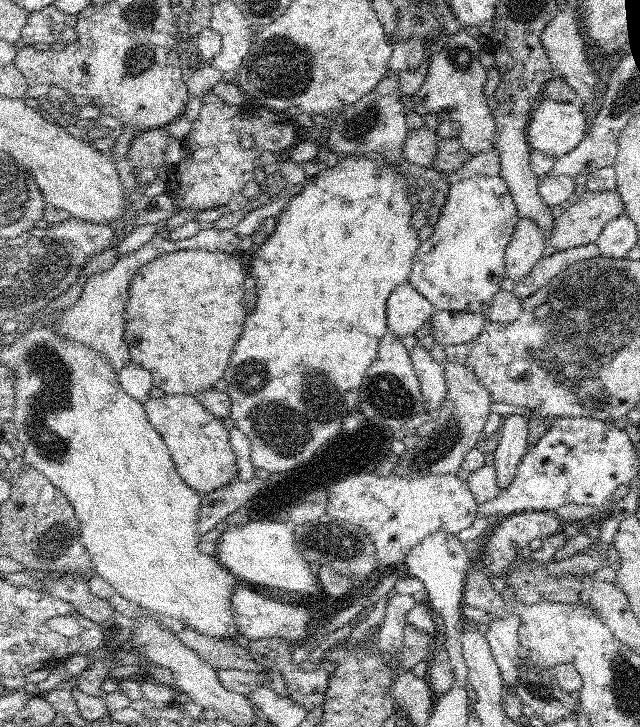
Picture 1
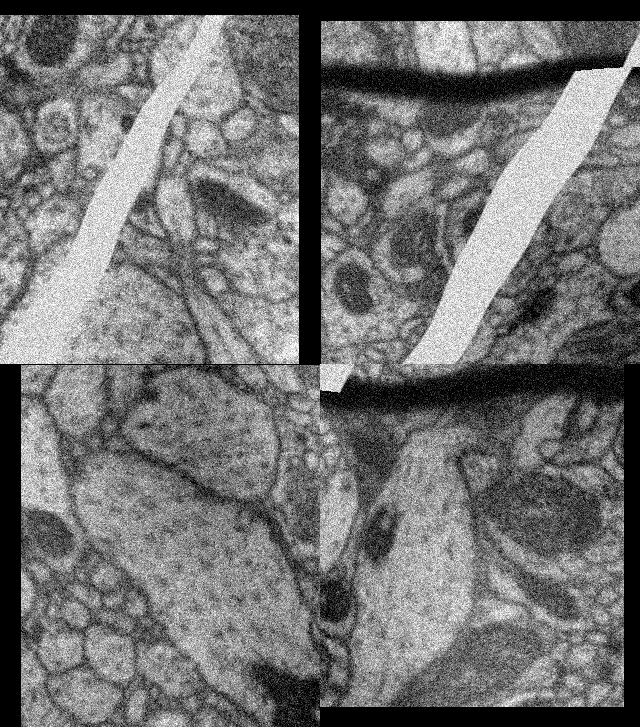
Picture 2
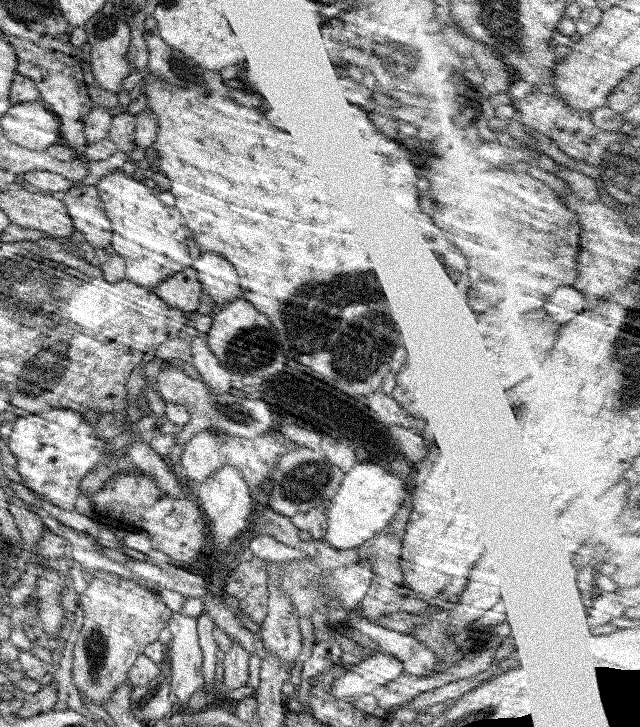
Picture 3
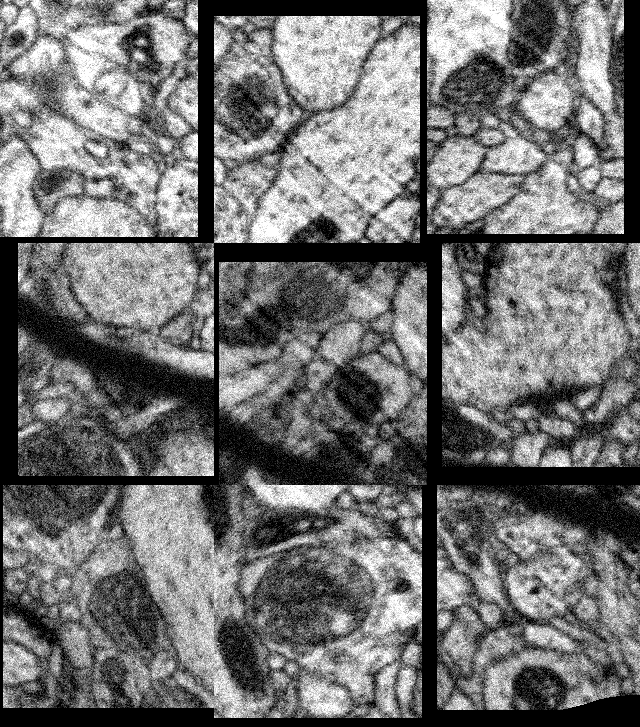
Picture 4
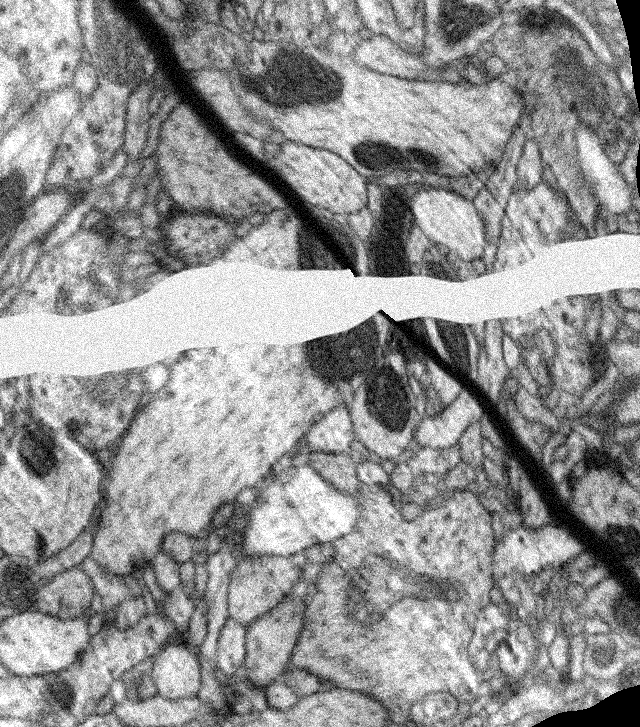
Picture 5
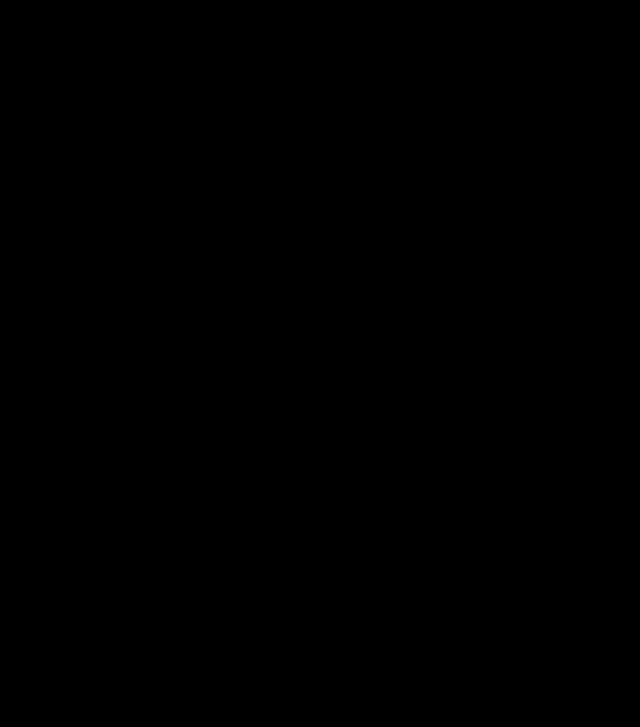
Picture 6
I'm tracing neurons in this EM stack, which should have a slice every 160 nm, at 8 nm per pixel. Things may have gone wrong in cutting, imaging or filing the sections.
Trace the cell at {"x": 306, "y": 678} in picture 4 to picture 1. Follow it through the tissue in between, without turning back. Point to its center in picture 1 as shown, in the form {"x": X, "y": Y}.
{"x": 285, "y": 714}

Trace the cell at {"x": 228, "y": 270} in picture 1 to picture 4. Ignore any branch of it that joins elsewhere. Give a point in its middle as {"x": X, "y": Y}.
{"x": 135, "y": 260}

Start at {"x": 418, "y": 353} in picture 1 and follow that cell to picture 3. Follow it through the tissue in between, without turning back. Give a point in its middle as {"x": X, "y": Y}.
{"x": 213, "y": 378}

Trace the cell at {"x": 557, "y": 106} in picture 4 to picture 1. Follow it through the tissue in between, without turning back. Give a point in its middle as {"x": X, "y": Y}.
{"x": 556, "y": 128}

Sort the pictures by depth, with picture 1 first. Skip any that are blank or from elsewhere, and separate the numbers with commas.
1, 3, 5, 2, 4

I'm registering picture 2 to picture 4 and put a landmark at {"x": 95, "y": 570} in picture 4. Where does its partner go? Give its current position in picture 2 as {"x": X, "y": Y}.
{"x": 527, "y": 613}

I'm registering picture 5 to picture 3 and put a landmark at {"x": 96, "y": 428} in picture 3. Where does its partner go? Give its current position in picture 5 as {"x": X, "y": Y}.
{"x": 485, "y": 522}

